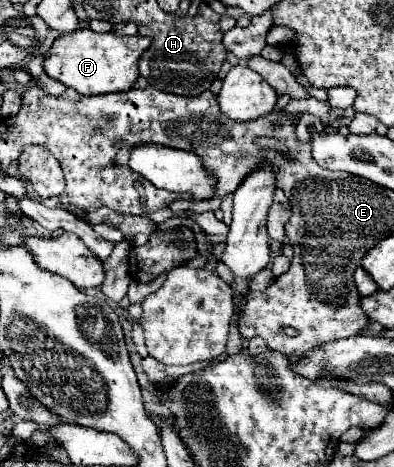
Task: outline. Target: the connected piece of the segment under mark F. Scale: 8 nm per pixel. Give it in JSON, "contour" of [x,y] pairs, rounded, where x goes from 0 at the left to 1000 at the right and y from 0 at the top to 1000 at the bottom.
{"contour":[[[195,62],[175,75],[155,75],[135,101],[129,118],[114,126],[114,156],[165,186],[190,191],[206,203],[261,203],[302,199],[343,186],[353,148],[348,135],[363,109],[383,96],[378,79],[297,79],[277,71],[236,71],[231,62]]]}

